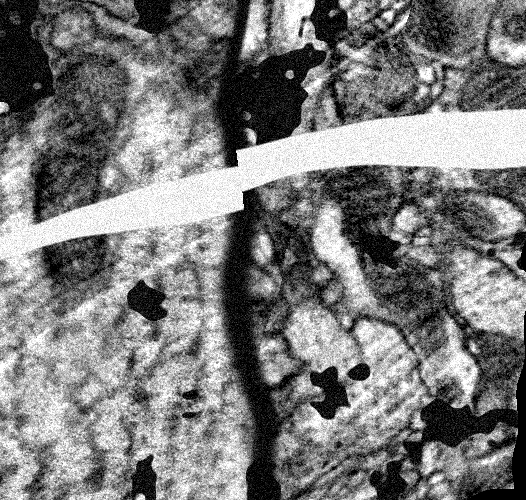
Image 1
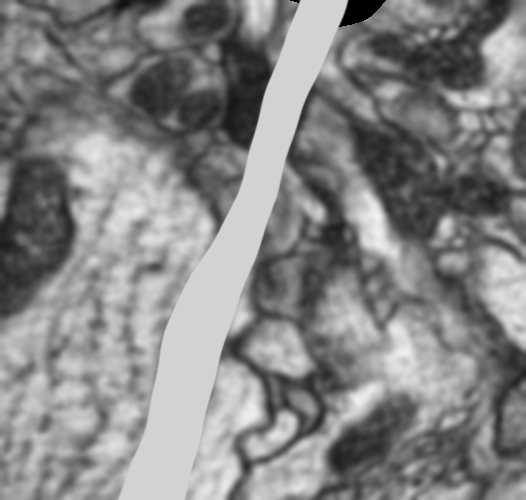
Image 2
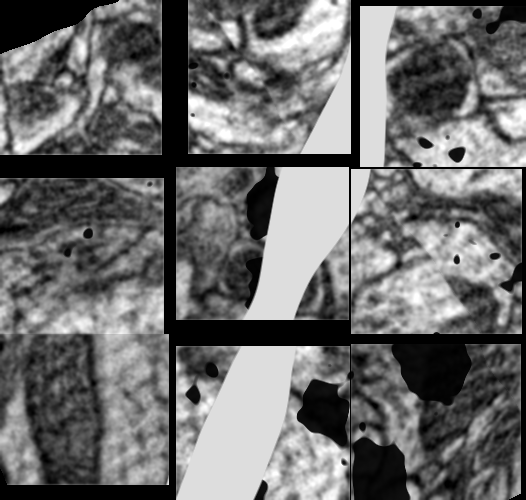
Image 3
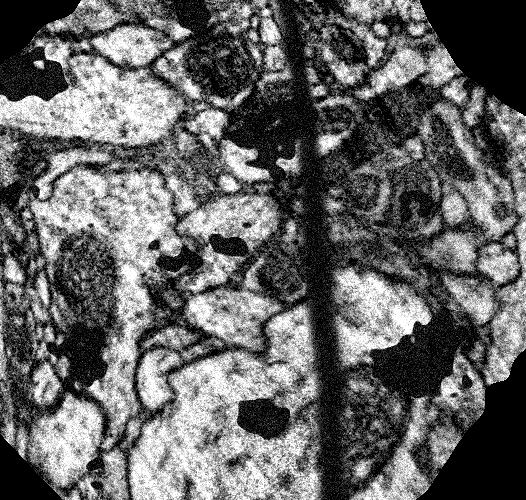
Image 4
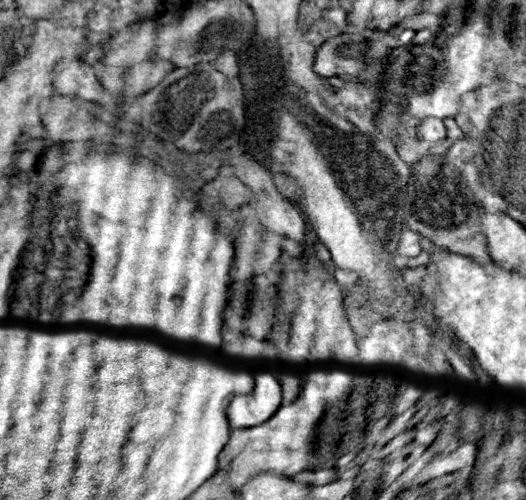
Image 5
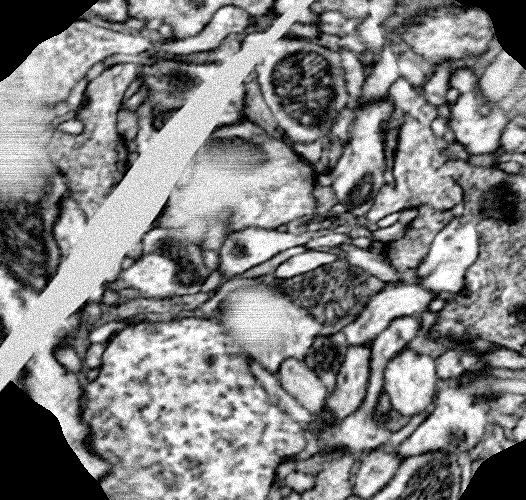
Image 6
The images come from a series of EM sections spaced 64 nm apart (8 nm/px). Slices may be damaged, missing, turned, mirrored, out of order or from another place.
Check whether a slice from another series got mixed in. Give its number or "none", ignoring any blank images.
6

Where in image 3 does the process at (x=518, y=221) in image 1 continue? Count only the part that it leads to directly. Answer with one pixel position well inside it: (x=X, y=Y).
(x=521, y=118)

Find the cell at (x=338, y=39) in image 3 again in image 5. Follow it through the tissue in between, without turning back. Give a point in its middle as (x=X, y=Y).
(x=442, y=63)

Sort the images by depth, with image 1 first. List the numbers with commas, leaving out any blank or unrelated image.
1, 2, 5, 4, 3

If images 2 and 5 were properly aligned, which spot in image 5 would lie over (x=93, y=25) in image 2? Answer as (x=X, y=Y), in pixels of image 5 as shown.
(x=119, y=42)

